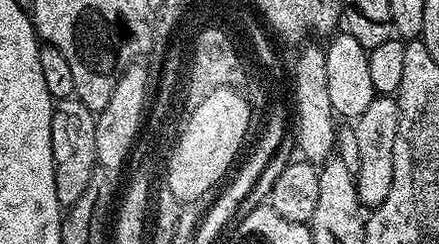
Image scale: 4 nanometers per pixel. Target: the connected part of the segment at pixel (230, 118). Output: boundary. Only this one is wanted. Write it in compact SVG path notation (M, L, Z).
M218 86L205 100L195 104L193 110L189 113L186 122L179 128L176 136L175 146L171 148L171 154L166 164L166 176L168 183L166 189L174 193L176 199L181 199L183 203L196 203L200 198L211 189L215 183L223 184L225 182L228 170L233 170L232 162L236 159L236 154L240 151L240 146L244 143L244 138L248 135L248 126L252 123L252 112L254 107L247 98L233 86Z

